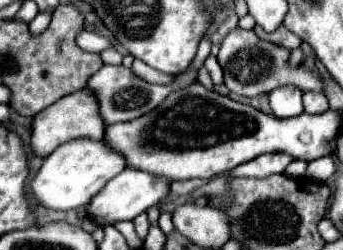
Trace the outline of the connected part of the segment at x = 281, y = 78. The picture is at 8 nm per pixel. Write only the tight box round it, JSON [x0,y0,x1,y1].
[217,28,325,92]

